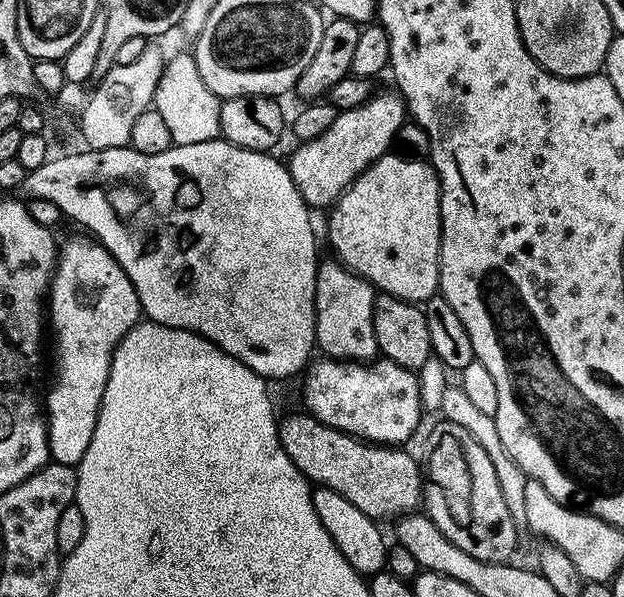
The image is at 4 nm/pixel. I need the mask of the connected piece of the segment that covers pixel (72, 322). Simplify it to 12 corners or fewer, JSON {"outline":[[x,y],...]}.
{"outline":[[92,237],[60,247],[47,295],[57,371],[49,456],[76,467],[115,348],[142,321]]}

